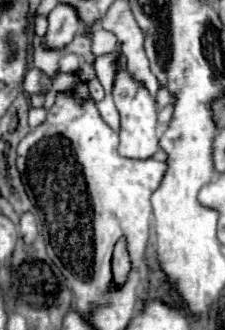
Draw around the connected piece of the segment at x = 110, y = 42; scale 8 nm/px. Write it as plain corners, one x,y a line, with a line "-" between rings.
95,30
92,41
92,52
95,57
114,51
119,46
116,36
109,34
109,32

